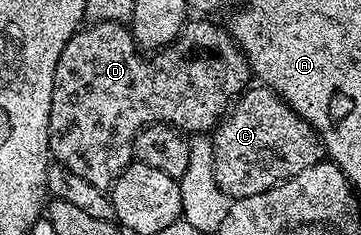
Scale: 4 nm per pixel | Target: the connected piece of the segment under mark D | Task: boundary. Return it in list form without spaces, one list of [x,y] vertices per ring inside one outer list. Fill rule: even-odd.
[[[208,18],[198,19],[202,20],[189,19],[178,39],[159,49],[153,60],[144,57],[147,55],[138,47],[131,27],[123,23],[92,22],[77,30],[70,42],[66,42],[54,74],[56,85],[48,123],[49,153],[75,176],[90,182],[90,186],[108,190],[133,163],[132,143],[148,124],[171,124],[192,134],[211,133],[240,93],[249,87],[253,75],[231,31],[211,24]]]

